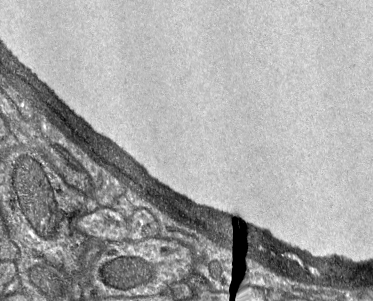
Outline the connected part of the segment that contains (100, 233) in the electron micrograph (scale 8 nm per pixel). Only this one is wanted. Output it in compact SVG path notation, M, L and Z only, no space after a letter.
M100 207L76 221L76 229L90 240L117 243L128 239L129 220L112 207Z

